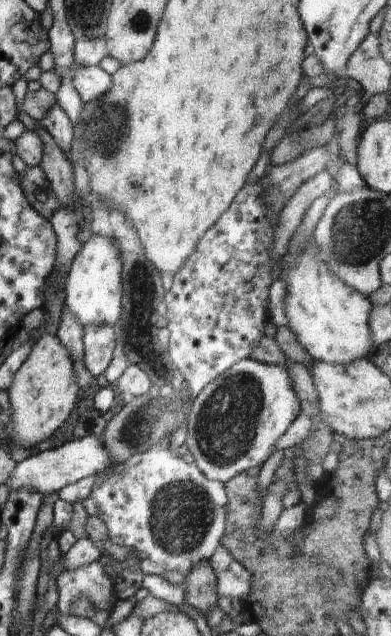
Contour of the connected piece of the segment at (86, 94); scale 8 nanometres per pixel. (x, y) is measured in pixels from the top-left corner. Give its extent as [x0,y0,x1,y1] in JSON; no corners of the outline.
[73,67,112,104]

